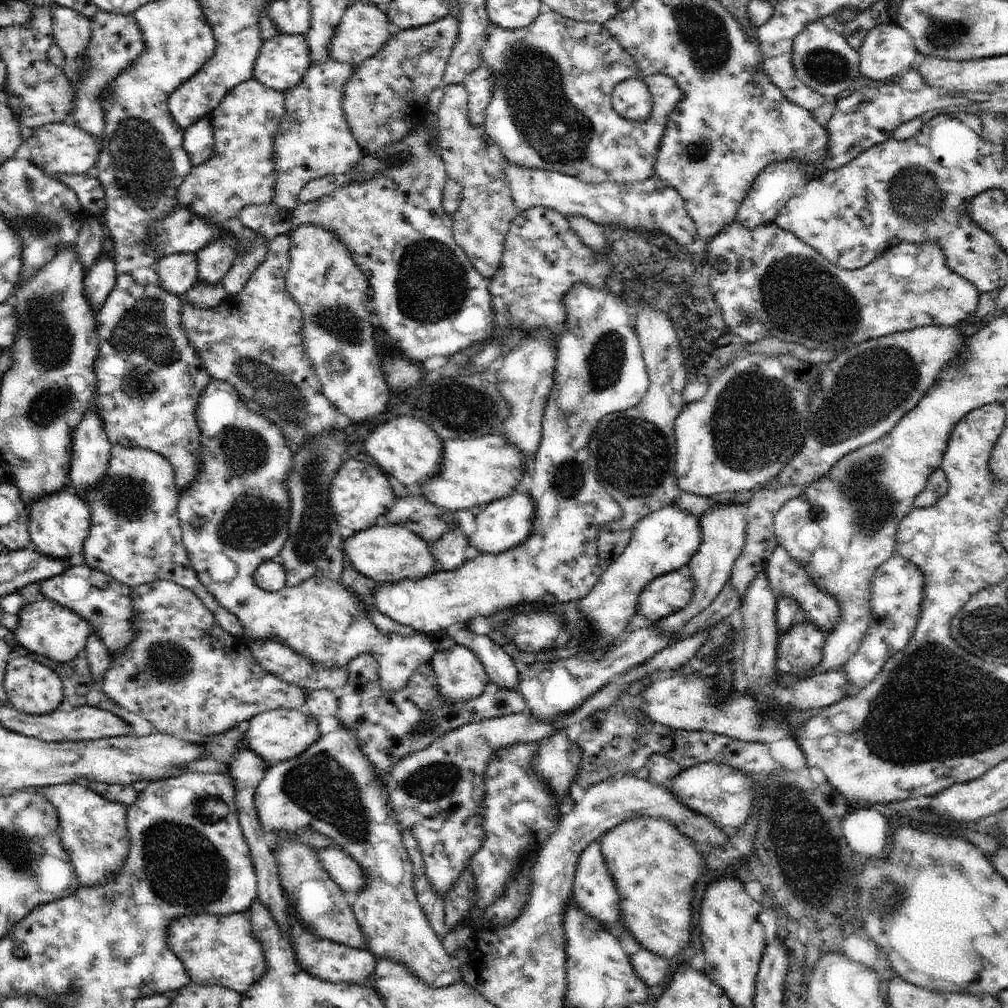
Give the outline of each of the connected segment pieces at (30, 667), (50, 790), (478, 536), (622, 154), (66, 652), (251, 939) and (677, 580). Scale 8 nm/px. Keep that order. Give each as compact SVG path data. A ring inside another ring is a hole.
M26 655L9 661L3 686L6 690L8 705L29 715L50 714L58 709L64 700L62 679L52 668L40 664Z
M79 782L51 785L40 790L58 811L60 836L64 850L68 852L80 887L100 886L108 874L124 864L130 848L130 834L127 828L127 812L130 806L110 802L93 788Z
M526 489L516 491L512 496L491 502L477 512L475 516L474 532L467 536L468 549L481 555L496 555L526 542L532 532L534 520L534 500Z
M552 11L539 14L528 28L508 30L490 23L481 64L494 70L496 82L494 96L485 110L484 130L510 163L530 170L556 171L594 184L606 181L634 184L654 177L656 154L666 122L682 92L670 76L642 76L637 62L612 38L603 24L566 20L565 16ZM636 76L643 78L653 96L652 114L647 122L622 118L611 103L615 86Z
M46 598L24 606L17 616L18 626L13 631L14 640L23 646L27 653L39 654L62 664L84 653L88 638L93 633L92 626L82 616Z
M250 910L230 916L218 916L216 912L180 916L168 926L166 942L184 965L191 982L201 987L220 985L244 994L268 970L264 950L252 932Z
M679 571L664 574L652 580L638 596L638 614L646 616L650 622L658 622L682 608L692 600L696 590L694 578Z

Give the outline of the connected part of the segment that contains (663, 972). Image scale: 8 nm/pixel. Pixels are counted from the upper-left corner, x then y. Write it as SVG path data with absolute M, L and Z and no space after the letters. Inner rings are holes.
M644 947L636 953L630 954L630 960L632 960L634 972L640 980L644 981L646 986L654 986L654 984L662 982L672 970L665 958L646 950Z

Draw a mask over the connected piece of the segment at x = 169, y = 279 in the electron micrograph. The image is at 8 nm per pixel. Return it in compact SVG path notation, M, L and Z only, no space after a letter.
M196 252L165 255L158 262L156 272L166 292L182 297L198 280L198 256Z

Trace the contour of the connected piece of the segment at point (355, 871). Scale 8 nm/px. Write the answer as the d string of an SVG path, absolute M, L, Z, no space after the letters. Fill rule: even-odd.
M338 846L316 849L322 868L343 891L362 892L366 876L360 864Z

